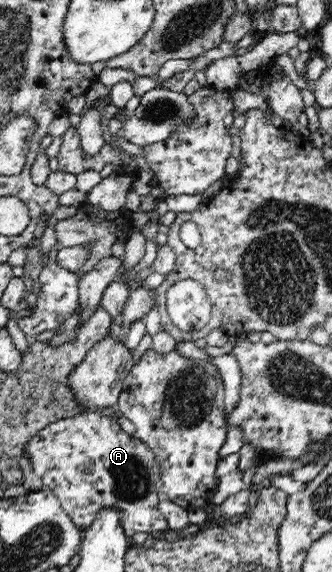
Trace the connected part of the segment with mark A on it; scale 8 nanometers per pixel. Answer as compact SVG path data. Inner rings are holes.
M86 412L84 414L75 415L71 418L64 418L55 421L54 423L48 424L43 430L40 430L35 436L32 436L32 439L29 441L26 449L32 456L31 462L34 467L34 472L44 483L45 489L50 491L53 495L56 495L56 498L60 501L65 513L82 531L90 529L90 527L92 527L92 523L98 519L98 513L108 508L116 510L121 516L121 527L128 539L131 539L134 535L140 533L145 536L156 536L169 530L167 520L162 516L158 507L163 498L163 480L160 467L156 464L156 455L143 441L141 441L141 439L138 439L131 433L125 432L114 417L99 417L96 413Z

